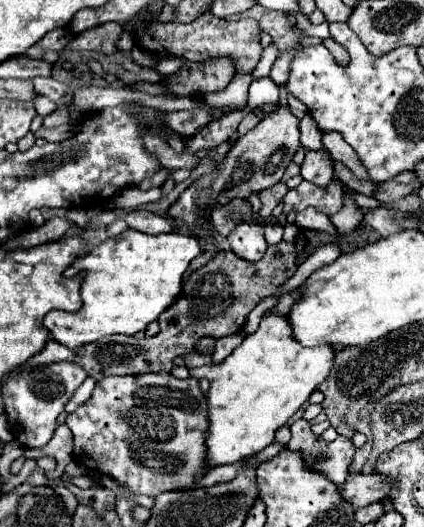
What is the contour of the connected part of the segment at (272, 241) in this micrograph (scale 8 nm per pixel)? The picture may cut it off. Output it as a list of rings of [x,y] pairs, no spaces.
[[[279,223],[265,227],[265,239],[269,245],[277,245],[283,239],[283,227]]]

